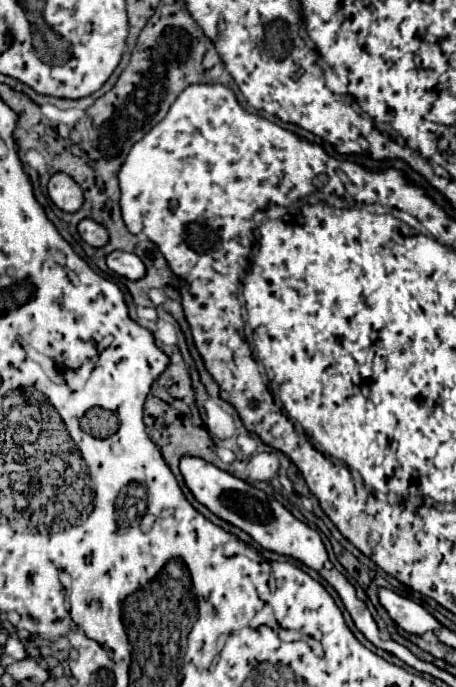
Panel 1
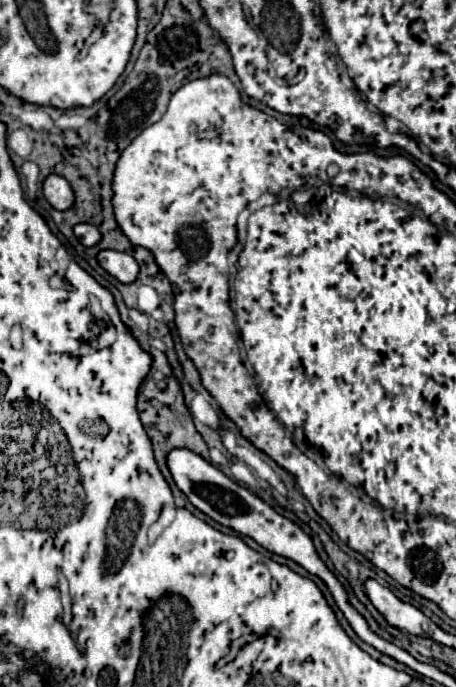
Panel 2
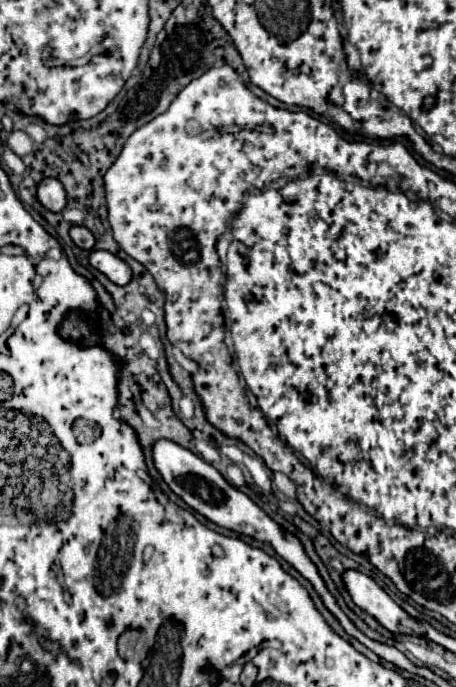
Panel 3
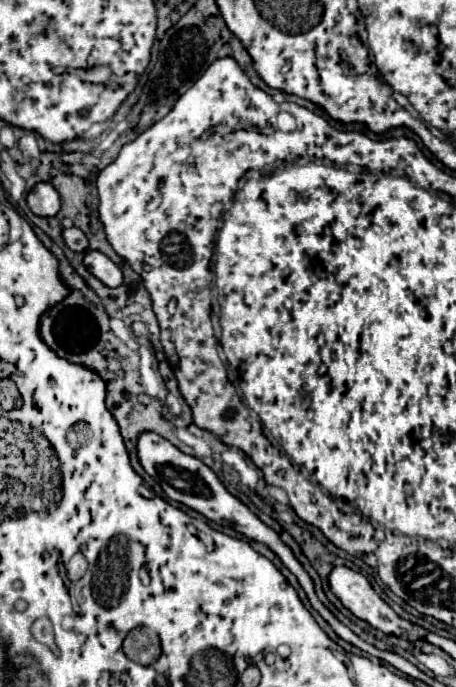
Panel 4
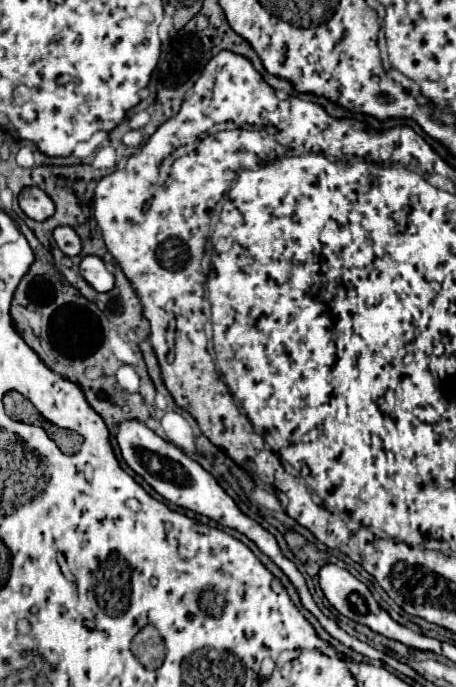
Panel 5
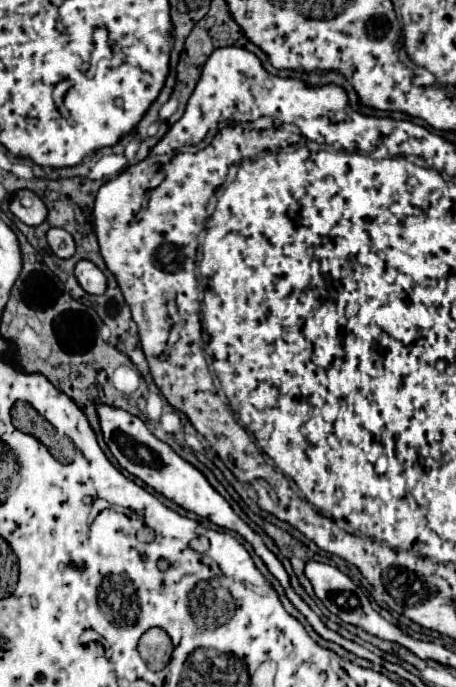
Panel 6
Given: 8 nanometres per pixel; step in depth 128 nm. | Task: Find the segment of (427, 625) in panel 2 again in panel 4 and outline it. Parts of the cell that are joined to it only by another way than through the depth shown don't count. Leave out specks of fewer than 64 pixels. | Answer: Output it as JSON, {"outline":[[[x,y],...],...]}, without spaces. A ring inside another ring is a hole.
{"outline":[[[336,566],[330,576],[328,576],[328,582],[330,582],[330,590],[334,592],[334,596],[360,620],[368,622],[372,628],[376,630],[382,630],[384,634],[394,634],[394,636],[400,636],[400,638],[406,638],[410,642],[416,642],[416,640],[424,640],[426,638],[426,630],[422,626],[414,626],[406,620],[402,620],[400,616],[396,616],[396,612],[372,590],[370,582],[360,574],[360,572],[354,572],[346,566]]]}

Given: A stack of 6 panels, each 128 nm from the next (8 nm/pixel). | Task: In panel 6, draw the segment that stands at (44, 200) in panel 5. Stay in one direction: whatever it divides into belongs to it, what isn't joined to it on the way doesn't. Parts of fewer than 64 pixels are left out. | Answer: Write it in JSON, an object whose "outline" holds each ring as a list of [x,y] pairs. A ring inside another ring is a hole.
{"outline":[[[34,196],[30,208],[24,208],[16,198],[12,198],[12,202],[10,202],[10,212],[12,212],[20,222],[24,222],[24,224],[28,224],[28,226],[38,226],[38,224],[42,224],[42,222],[46,220],[46,214],[48,214],[44,202],[42,202],[38,196]]]}

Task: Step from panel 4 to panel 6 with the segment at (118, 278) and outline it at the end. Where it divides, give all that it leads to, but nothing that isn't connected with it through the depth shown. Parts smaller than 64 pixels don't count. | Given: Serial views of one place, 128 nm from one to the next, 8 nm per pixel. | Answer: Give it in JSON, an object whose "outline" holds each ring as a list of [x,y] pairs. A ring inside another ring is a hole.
{"outline":[[[80,260],[74,268],[74,276],[88,294],[102,294],[106,290],[106,276],[90,260]]]}

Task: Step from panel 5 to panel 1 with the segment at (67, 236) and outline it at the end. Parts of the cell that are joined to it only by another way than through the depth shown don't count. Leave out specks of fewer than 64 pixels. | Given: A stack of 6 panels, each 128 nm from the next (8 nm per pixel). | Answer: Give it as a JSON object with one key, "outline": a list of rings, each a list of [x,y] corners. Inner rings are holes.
{"outline":[[[88,218],[78,224],[78,234],[82,236],[82,240],[84,240],[86,244],[96,246],[96,248],[100,248],[100,246],[104,246],[104,244],[108,242],[108,232],[106,232],[106,228],[104,228],[102,224],[94,222],[94,220],[88,220]]]}

